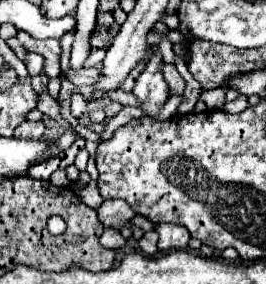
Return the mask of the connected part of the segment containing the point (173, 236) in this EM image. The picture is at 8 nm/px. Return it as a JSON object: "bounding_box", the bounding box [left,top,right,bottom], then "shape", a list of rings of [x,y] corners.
{"bounding_box":[156,223,190,251],"shape":[[[160,223],[156,225],[156,231],[160,235],[158,249],[160,251],[170,251],[170,249],[184,249],[188,245],[190,233],[182,225],[172,225],[172,223]]]}

